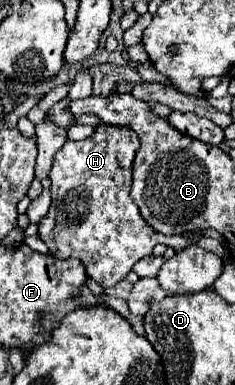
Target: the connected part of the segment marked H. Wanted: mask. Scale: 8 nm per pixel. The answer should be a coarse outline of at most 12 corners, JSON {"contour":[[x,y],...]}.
{"contour":[[96,125],[50,171],[38,235],[104,289],[166,236],[130,199],[138,135]]}

